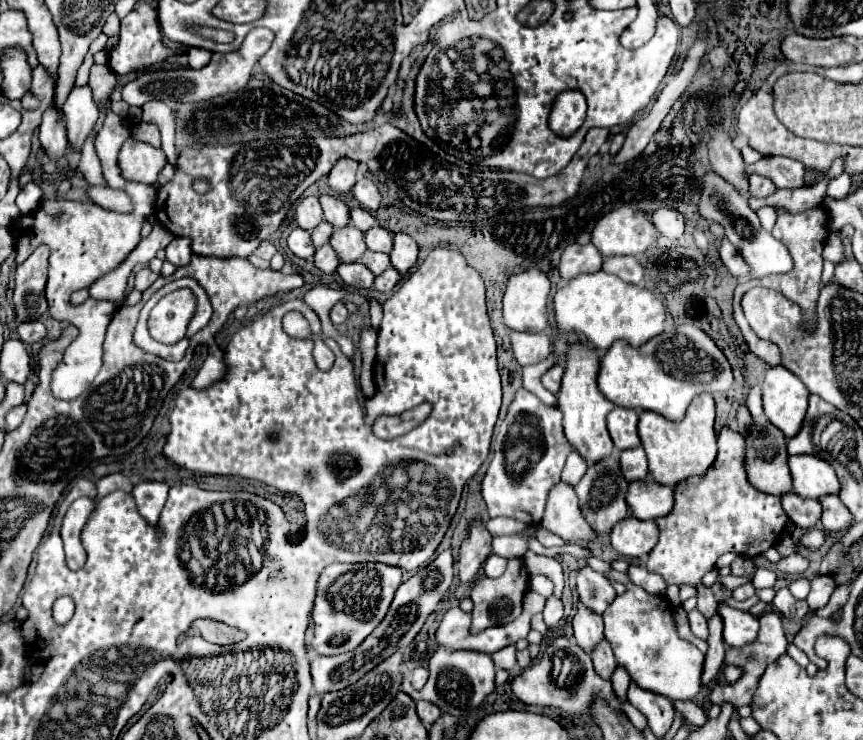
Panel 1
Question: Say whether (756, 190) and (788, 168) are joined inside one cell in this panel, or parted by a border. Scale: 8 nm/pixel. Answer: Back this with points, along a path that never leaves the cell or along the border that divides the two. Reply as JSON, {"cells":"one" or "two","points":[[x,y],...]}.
{"cells":"two","points":[[749,176],[752,176],[753,174],[758,174],[767,177],[769,180],[772,180],[772,183],[777,187],[777,189]]}

